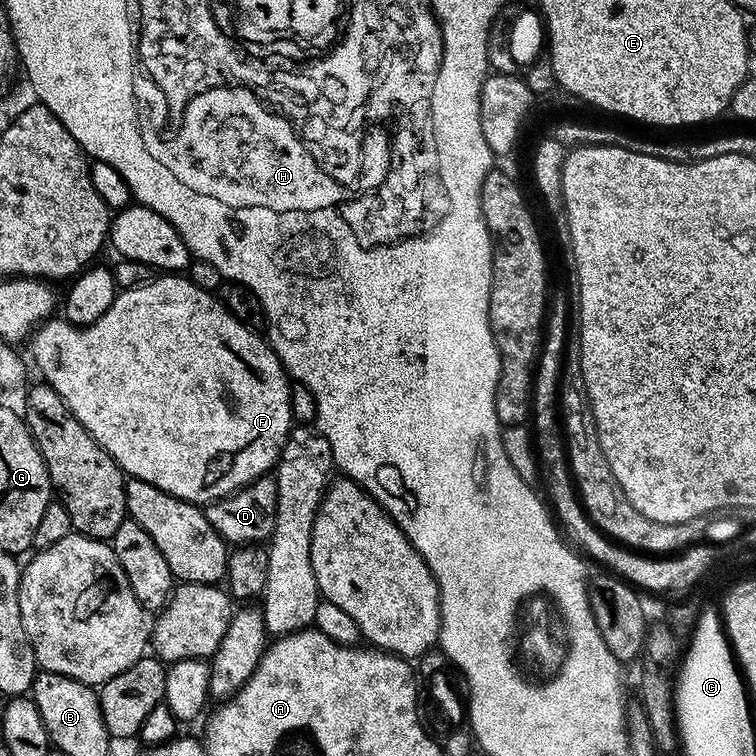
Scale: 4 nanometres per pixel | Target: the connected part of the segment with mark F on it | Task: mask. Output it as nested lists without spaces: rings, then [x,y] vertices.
[[[160,274],[137,288],[117,291],[114,302],[98,322],[77,326],[69,324],[63,318],[49,318],[32,333],[32,360],[41,372],[43,383],[49,384],[66,402],[78,422],[98,441],[114,458],[114,462],[131,479],[150,482],[158,490],[174,498],[184,500],[187,504],[207,506],[216,500],[252,484],[259,476],[267,476],[275,469],[289,433],[294,427],[290,394],[292,384],[285,372],[282,362],[276,356],[271,343],[260,337],[257,329],[250,328],[224,305],[223,299],[213,293],[202,290],[193,280],[184,274]]]

